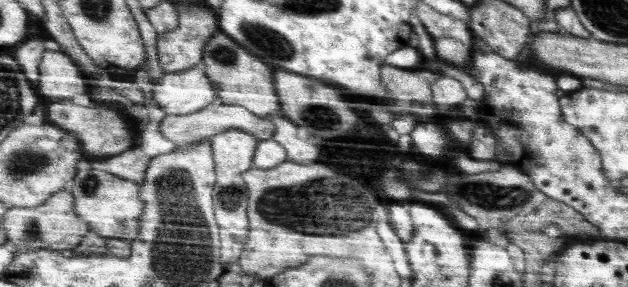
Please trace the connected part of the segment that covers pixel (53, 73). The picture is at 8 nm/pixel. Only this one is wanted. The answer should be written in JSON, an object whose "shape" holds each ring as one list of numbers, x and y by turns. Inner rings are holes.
{"shape":[[45,50,39,66,38,92,57,99,85,94,83,75,73,60,63,52]]}

